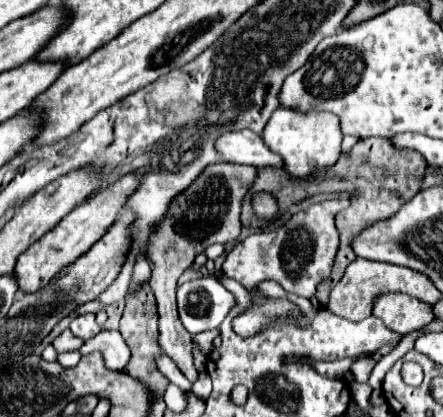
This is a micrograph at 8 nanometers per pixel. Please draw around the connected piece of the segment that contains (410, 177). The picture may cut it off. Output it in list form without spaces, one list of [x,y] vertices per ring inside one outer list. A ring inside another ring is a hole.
[[[364,138],[364,140],[358,140],[352,146],[352,150],[344,152],[340,156],[340,160],[332,168],[314,172],[312,176],[306,178],[308,181],[299,181],[288,176],[282,170],[258,170],[258,178],[256,178],[250,194],[244,198],[247,197],[250,200],[254,194],[258,194],[258,196],[252,198],[254,212],[260,218],[264,218],[264,220],[270,222],[270,220],[276,218],[278,208],[284,212],[294,202],[300,202],[304,198],[321,193],[334,193],[340,190],[346,190],[350,194],[350,202],[352,202],[350,208],[344,210],[344,212],[340,212],[342,244],[340,244],[340,250],[336,254],[332,274],[326,280],[322,280],[318,284],[318,288],[316,288],[316,300],[318,300],[318,304],[326,306],[332,284],[336,284],[340,280],[340,276],[346,270],[346,264],[350,264],[356,258],[356,254],[350,248],[350,240],[358,234],[358,230],[370,226],[370,224],[374,224],[378,220],[384,220],[384,218],[392,216],[394,212],[400,210],[402,204],[406,204],[410,198],[414,198],[418,194],[418,190],[420,190],[424,168],[426,168],[424,166],[424,156],[420,156],[418,152],[414,152],[414,150],[396,150],[384,138]],[[260,192],[268,192],[268,194],[260,194]]]

